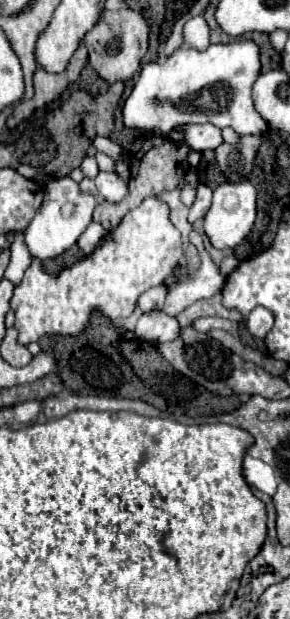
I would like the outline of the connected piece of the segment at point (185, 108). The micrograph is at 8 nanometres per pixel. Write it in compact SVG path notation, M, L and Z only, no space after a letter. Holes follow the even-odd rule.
M251 39L233 43L211 43L205 51L193 47L177 49L167 61L149 63L125 101L123 119L127 127L147 129L155 135L167 135L181 123L211 123L219 129L231 127L239 135L261 135L267 123L255 113L251 87L261 73L259 45ZM217 85L219 87L211 87Z

